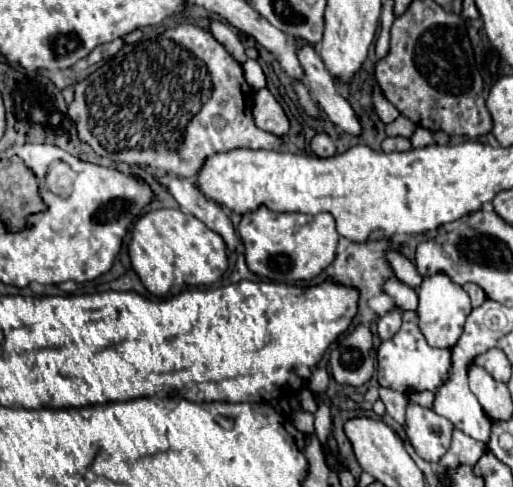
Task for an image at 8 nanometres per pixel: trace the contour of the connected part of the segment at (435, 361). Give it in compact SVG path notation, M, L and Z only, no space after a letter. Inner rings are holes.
M410 311L404 313L400 331L392 339L382 341L378 347L378 383L404 395L412 395L416 391L426 389L434 391L448 379L448 369L450 369L450 349L430 347L418 327L418 315Z

